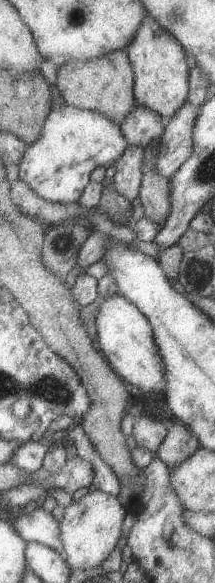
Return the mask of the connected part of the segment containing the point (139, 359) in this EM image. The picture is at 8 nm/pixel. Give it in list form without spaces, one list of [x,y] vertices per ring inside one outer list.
[[[121,294],[113,295],[101,303],[98,315],[98,335],[100,347],[108,362],[122,379],[137,387],[140,392],[163,396],[166,390],[166,367],[154,343],[150,321]]]

